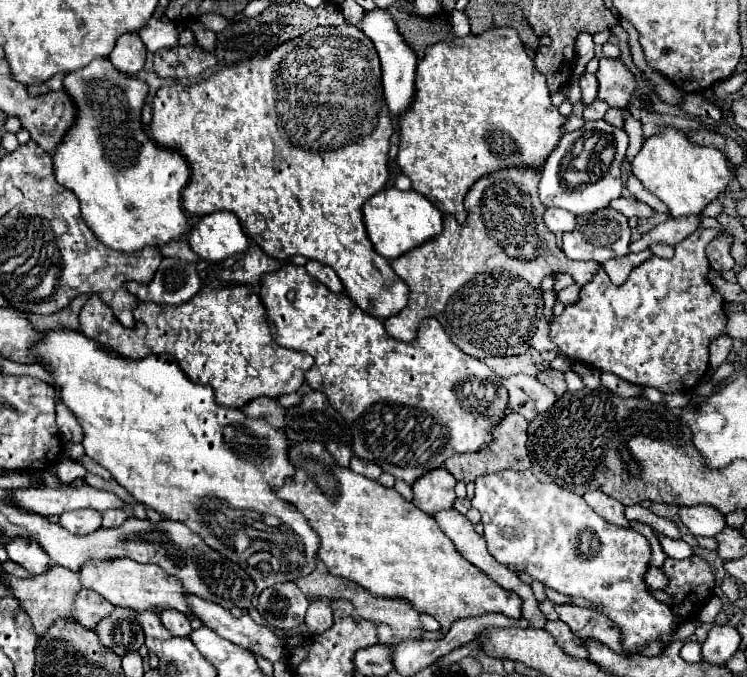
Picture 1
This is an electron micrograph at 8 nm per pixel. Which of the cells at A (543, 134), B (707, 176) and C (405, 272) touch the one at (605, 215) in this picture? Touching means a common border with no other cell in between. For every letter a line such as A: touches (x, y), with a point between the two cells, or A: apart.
A: apart
B: apart
C: touches (577, 260)

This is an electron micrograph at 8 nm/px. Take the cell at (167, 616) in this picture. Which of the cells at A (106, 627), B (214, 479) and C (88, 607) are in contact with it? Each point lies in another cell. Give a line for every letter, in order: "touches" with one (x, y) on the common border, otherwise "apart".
A: apart
B: apart
C: apart

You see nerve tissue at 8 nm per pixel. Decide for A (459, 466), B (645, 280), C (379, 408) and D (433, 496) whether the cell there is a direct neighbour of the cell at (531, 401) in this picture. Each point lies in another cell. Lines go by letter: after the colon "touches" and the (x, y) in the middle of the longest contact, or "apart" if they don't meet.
A: touches (519, 413)
B: apart
C: touches (506, 390)
D: apart

